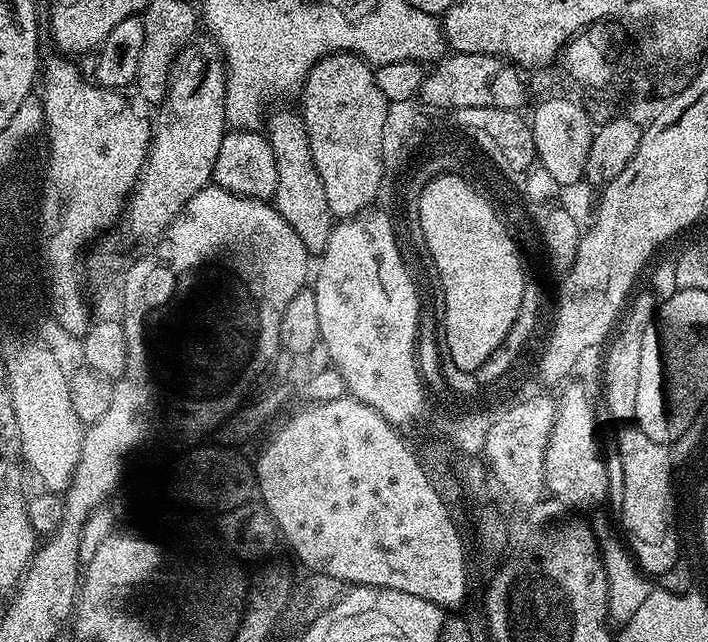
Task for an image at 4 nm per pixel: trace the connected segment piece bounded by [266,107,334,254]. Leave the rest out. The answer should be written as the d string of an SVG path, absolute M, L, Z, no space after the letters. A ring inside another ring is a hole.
M277 107L266 120L266 135L274 150L274 166L278 166L278 186L274 197L274 207L286 222L294 229L294 234L302 238L302 246L306 246L309 254L322 254L326 250L326 242L330 242L330 234L334 227L334 217L330 210L330 202L326 202L326 189L322 186L322 178L318 178L318 166L314 166L314 154L310 154L310 138L306 134L304 117L299 111L291 112L288 108Z

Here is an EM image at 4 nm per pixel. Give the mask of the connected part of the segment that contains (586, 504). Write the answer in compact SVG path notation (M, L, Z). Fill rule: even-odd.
M565 387L544 455L544 486L547 495L568 508L596 508L608 496L608 468L600 457L596 441L596 416L592 404L580 388Z

